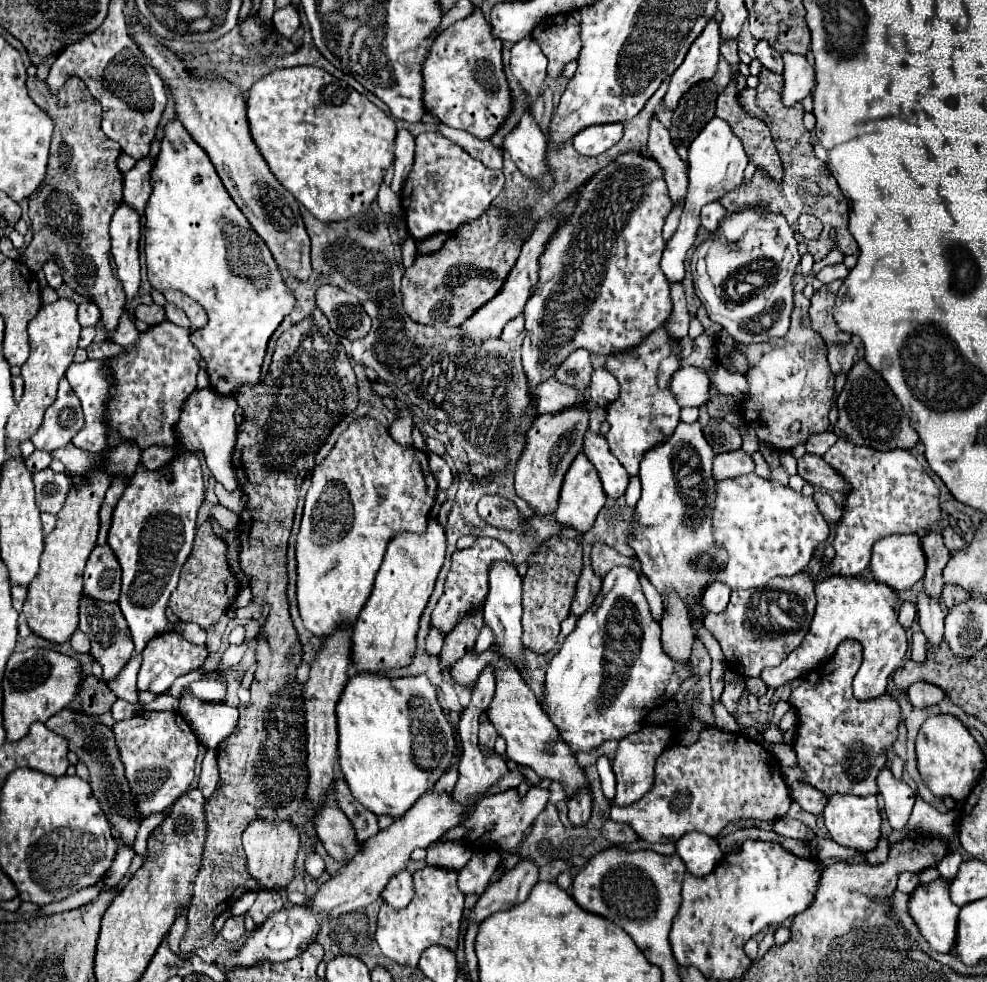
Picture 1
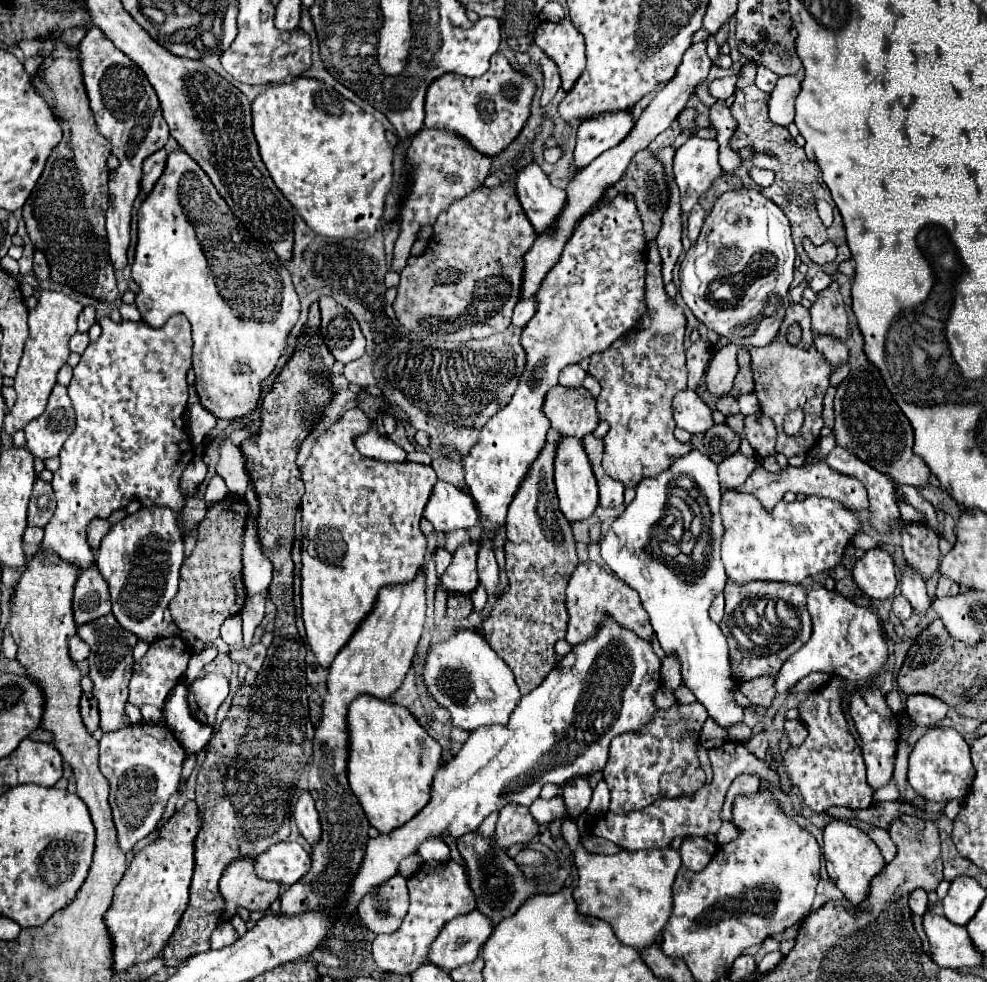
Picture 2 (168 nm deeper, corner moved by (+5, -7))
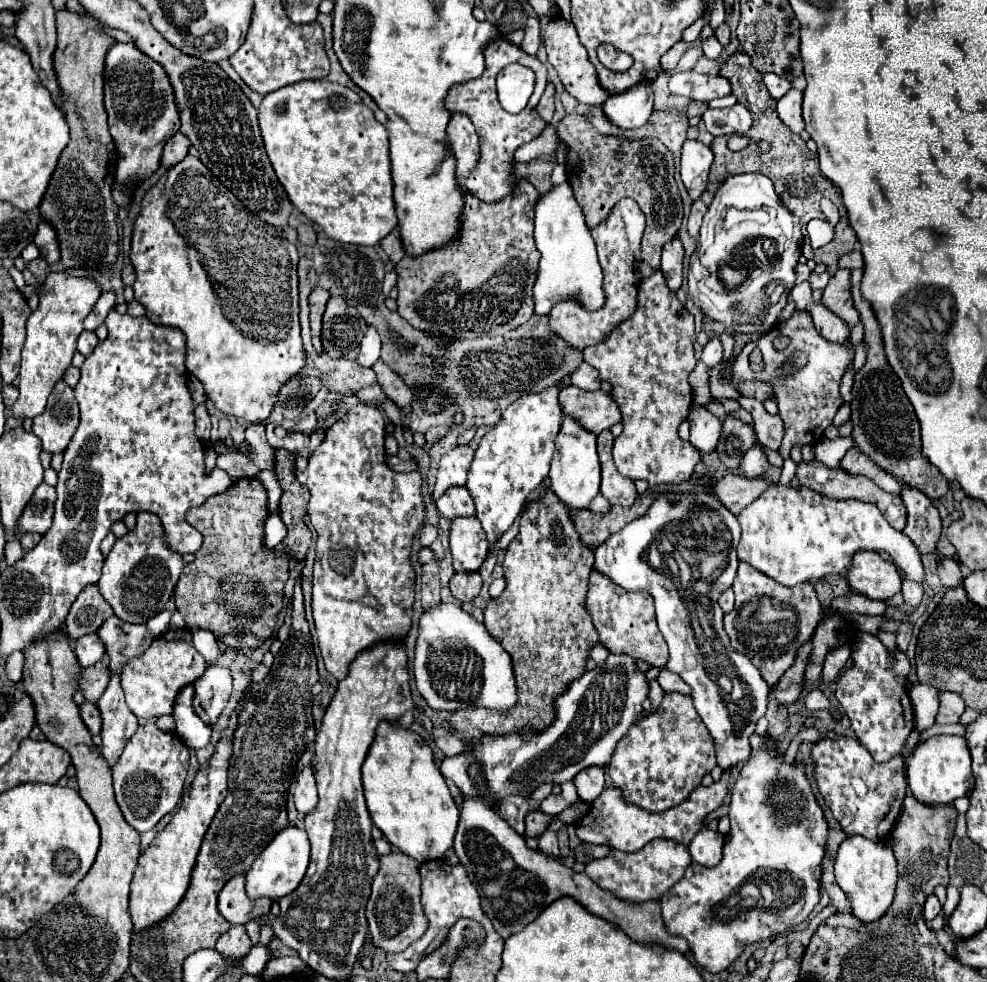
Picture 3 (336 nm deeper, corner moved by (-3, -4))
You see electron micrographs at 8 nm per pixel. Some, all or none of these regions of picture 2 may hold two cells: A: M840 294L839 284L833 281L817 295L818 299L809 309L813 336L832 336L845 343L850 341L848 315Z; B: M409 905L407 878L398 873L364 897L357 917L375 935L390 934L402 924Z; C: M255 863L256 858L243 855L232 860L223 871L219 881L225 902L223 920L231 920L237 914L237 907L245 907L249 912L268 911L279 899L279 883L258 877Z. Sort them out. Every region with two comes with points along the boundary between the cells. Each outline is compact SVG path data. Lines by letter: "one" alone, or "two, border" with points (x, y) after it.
A: one
B: one
C: one

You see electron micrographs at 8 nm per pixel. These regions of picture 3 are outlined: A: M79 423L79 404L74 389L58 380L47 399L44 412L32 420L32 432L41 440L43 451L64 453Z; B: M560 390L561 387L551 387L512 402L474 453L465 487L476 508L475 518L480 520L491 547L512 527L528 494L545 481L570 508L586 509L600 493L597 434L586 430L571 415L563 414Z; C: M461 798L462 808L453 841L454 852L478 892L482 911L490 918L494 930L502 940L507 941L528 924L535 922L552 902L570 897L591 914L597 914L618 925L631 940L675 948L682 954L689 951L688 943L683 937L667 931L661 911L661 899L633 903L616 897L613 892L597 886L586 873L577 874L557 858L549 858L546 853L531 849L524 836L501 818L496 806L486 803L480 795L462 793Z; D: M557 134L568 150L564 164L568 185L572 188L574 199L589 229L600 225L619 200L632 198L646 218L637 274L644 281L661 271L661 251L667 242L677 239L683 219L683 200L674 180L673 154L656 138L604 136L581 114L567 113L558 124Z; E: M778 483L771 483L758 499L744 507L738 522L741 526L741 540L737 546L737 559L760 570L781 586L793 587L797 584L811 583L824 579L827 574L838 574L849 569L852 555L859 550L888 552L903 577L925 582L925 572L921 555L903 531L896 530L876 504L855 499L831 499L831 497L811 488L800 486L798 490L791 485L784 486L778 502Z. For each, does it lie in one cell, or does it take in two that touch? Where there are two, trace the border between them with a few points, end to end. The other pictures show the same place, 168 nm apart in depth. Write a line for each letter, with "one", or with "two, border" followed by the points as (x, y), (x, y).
A: one
B: two, border (563, 414), (559, 429), (554, 438), (554, 452), (550, 460), (548, 480)
C: one
D: one
E: one

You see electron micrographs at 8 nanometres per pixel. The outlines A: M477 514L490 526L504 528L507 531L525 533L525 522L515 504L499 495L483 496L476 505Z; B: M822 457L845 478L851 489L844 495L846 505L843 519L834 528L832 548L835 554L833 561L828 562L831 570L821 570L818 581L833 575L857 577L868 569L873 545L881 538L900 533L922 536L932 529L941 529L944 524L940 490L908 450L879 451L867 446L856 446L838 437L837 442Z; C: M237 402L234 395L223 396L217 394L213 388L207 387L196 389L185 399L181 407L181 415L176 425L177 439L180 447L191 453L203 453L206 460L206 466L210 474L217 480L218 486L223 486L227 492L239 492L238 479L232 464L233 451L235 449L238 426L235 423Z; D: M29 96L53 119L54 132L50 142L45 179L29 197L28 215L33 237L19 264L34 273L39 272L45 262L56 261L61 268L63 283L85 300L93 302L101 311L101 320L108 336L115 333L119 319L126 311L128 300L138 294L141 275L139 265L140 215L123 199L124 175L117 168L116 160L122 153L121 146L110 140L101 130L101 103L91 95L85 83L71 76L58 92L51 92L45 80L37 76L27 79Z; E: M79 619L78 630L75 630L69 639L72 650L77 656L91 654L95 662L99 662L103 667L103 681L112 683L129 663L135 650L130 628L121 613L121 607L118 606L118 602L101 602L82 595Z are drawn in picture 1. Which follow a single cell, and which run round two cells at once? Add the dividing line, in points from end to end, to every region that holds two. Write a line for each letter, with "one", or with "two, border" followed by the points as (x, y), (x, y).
A: one
B: one
C: one
D: two, border (122, 198), (112, 212), (108, 233), (115, 273), (127, 300)
E: two, border (78, 629), (83, 632), (89, 641), (88, 652)

